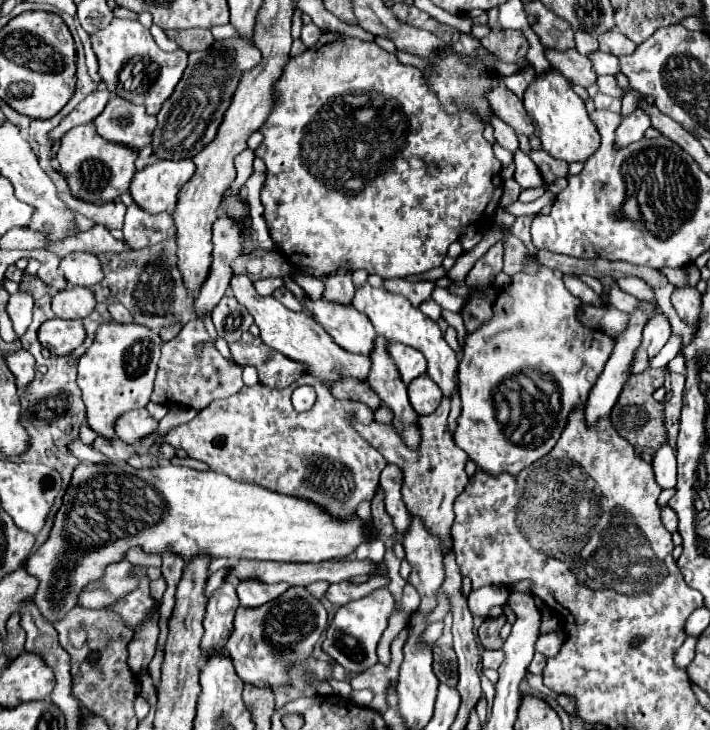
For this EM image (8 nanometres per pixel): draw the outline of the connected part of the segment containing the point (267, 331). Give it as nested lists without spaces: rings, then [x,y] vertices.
[[[233,275],[229,283],[229,295],[233,295],[241,305],[247,307],[247,311],[253,315],[257,327],[261,329],[261,339],[265,345],[281,351],[293,361],[307,363],[309,375],[319,377],[323,383],[331,385],[339,375],[355,375],[357,379],[367,379],[371,361],[365,355],[355,355],[339,345],[335,345],[329,337],[329,333],[317,325],[317,321],[309,313],[293,313],[283,303],[279,303],[275,297],[263,297],[255,291],[253,281],[247,275]]]

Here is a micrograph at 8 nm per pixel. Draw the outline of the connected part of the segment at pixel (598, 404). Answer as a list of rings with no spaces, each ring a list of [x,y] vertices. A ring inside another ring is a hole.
[[[641,301],[641,309],[631,313],[629,327],[623,335],[617,337],[615,351],[611,359],[607,361],[603,373],[599,375],[599,381],[591,389],[585,417],[589,425],[595,425],[597,419],[609,417],[609,411],[617,403],[617,397],[625,385],[623,373],[627,373],[627,361],[631,361],[631,353],[635,353],[635,347],[639,347],[639,337],[643,331],[643,325],[647,323],[647,315],[653,311],[653,305]]]

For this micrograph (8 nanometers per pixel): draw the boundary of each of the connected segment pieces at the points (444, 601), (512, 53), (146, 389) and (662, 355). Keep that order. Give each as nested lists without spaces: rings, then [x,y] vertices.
[[[442,590],[437,592],[437,607],[427,615],[427,623],[442,621],[451,611],[449,600]]]
[[[493,29],[487,37],[481,39],[481,45],[505,63],[523,63],[529,49],[523,33],[513,29]]]
[[[105,321],[99,325],[93,345],[79,359],[77,377],[77,385],[83,391],[83,403],[87,407],[87,421],[95,433],[113,439],[115,417],[131,409],[141,409],[149,403],[161,357],[161,345],[163,341],[159,331],[139,323]]]
[[[672,334],[667,345],[659,351],[659,357],[655,357],[655,361],[651,361],[651,367],[665,367],[679,353],[679,347],[681,347],[680,337]]]

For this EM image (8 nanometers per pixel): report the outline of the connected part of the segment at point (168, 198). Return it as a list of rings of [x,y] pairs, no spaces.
[[[155,161],[153,165],[135,173],[131,183],[133,201],[147,213],[173,211],[181,187],[193,177],[195,163],[183,161]]]

